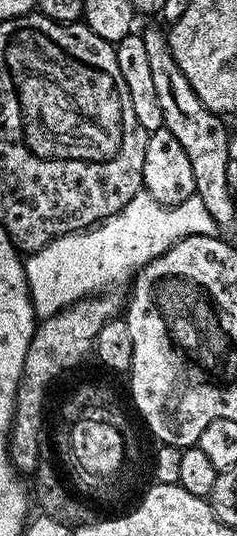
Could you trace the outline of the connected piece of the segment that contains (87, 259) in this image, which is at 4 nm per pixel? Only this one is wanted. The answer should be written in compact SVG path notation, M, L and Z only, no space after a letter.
M145 192L133 196L133 200L125 204L125 208L121 208L98 226L93 226L89 230L80 230L78 234L61 236L45 244L45 248L41 248L36 254L26 255L27 287L31 293L31 303L36 315L40 319L49 318L57 312L66 310L68 306L74 306L77 302L106 291L111 288L115 280L127 277L130 279L142 266L149 264L157 256L161 256L170 246L194 234L201 236L216 236L217 234L213 216L209 216L205 204L201 204L197 195L191 194L189 200L181 200L181 204L167 207L157 204L157 200L153 200L153 196Z

